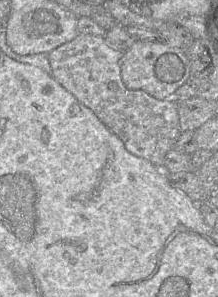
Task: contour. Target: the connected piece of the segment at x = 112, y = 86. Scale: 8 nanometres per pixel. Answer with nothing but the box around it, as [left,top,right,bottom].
[49,34,181,168]

